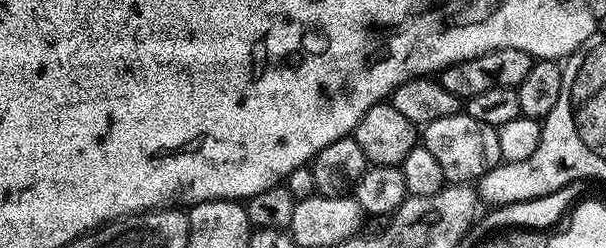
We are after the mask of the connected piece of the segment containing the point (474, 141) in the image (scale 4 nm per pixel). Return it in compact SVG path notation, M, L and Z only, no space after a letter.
M465 113L440 117L437 121L426 124L421 131L421 145L433 153L437 165L441 165L441 173L448 184L465 183L474 184L485 173L489 173L493 168L499 166L501 162L501 144L497 142L499 136L496 128L485 125L485 121L476 121Z

